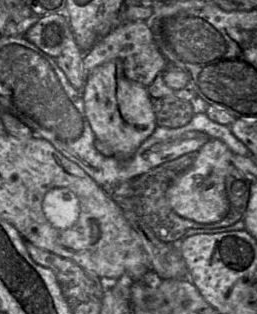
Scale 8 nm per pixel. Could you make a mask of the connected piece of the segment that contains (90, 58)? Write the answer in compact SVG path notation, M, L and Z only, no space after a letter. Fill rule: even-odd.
M144 21L120 23L98 39L93 47L84 54L84 69L89 74L95 67L115 59L122 61L123 73L127 79L145 87L150 85L168 65L157 47L150 27Z

